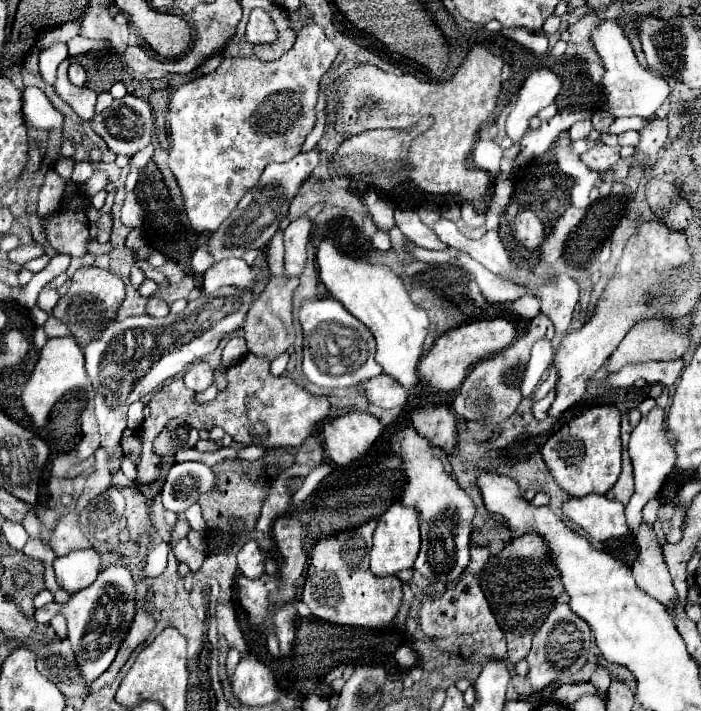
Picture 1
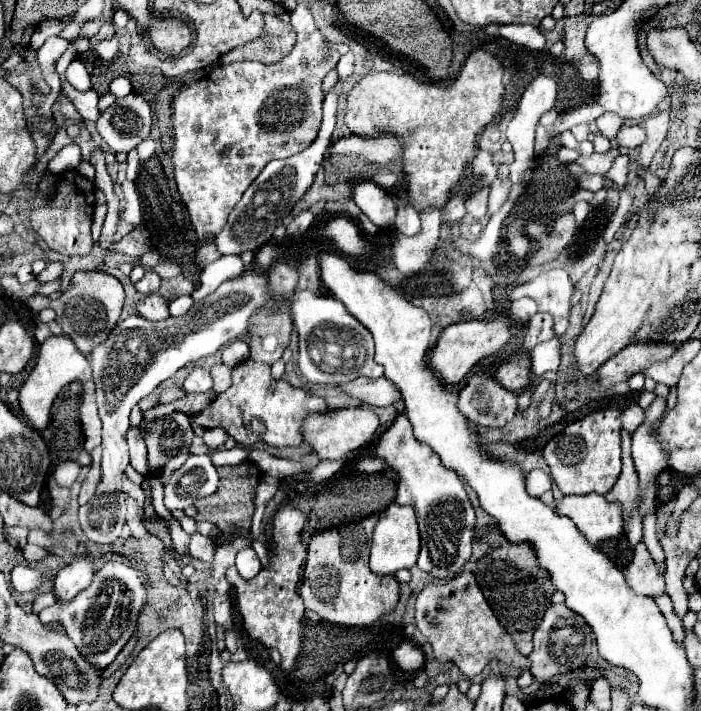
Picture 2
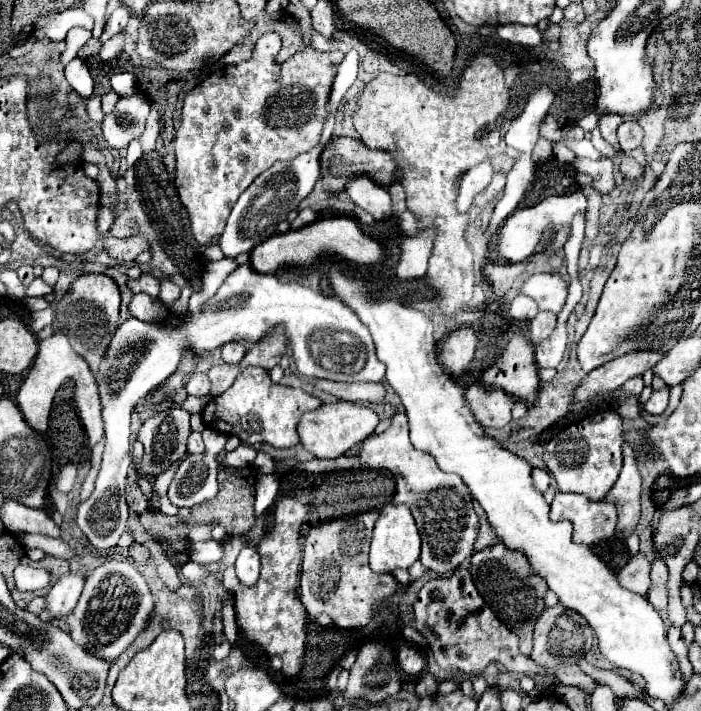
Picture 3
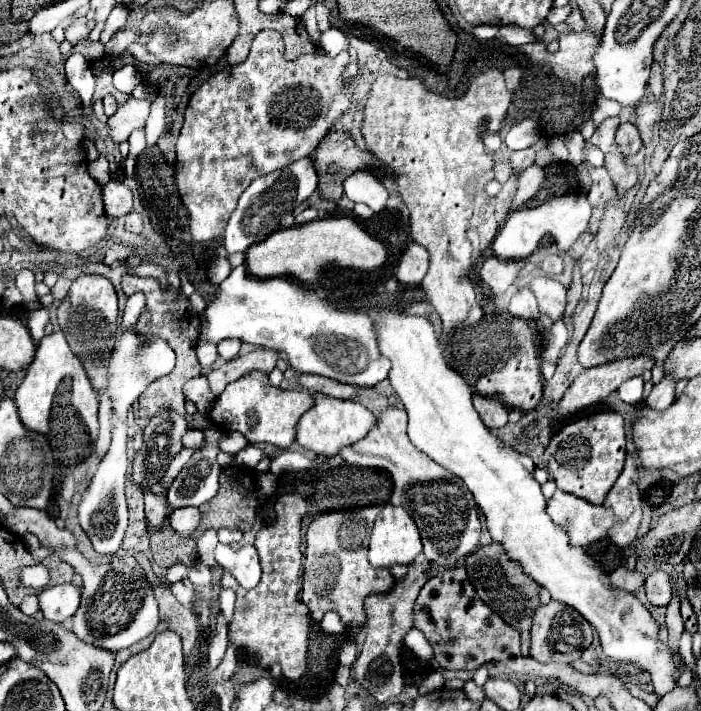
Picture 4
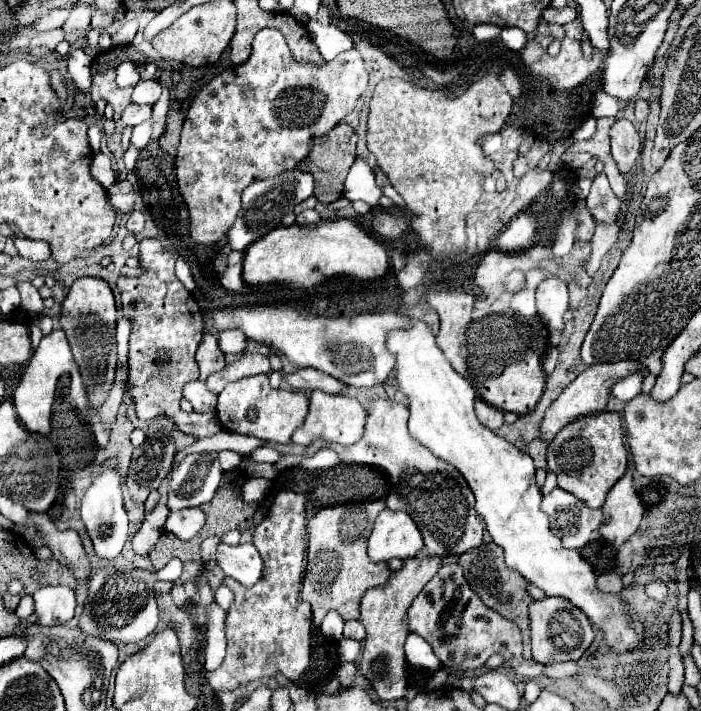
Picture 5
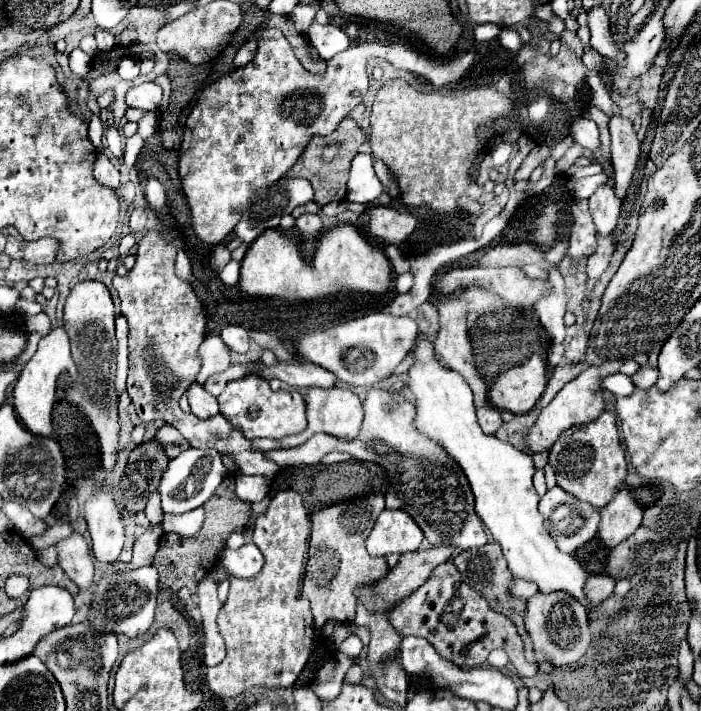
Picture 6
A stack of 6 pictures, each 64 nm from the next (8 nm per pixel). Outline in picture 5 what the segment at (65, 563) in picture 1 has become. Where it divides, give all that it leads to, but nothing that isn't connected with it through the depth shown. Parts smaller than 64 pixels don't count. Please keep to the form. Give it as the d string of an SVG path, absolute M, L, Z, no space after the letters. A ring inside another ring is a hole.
M42 586L34 594L40 624L64 624L74 616L76 594L68 586Z

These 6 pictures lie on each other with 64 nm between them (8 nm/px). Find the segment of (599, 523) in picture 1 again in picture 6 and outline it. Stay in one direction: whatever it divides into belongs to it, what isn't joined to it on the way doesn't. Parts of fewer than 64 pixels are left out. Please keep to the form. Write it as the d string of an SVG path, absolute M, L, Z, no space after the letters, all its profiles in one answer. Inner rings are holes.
M558 486L540 498L540 512L546 518L550 536L562 552L574 552L598 532L600 512Z

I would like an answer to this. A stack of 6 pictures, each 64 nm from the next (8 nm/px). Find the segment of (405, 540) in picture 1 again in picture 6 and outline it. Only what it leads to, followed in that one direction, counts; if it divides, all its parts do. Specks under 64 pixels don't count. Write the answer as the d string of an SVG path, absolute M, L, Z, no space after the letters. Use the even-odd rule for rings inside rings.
M384 510L368 540L366 548L370 556L390 556L390 554L408 554L416 552L422 544L424 536L418 524L402 510Z

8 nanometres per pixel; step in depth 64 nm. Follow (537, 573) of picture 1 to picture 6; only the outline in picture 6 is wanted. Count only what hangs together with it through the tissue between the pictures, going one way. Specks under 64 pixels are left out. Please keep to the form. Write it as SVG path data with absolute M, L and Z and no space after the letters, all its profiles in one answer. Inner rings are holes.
M488 542L488 544L480 546L480 548L464 550L464 552L456 554L454 564L456 564L456 568L460 570L462 580L464 580L466 584L470 584L476 592L480 592L480 594L486 598L486 602L490 604L492 610L508 616L508 618L516 624L516 628L518 628L518 632L520 632L520 636L522 636L522 640L524 640L526 660L528 660L528 662L536 662L534 650L532 650L532 640L530 640L530 636L528 636L528 632L526 632L526 628L524 628L526 600L524 600L524 598L514 598L514 596L510 594L510 582L514 580L514 576L508 572L508 566L504 564L504 556L502 556L502 552L500 552L500 546L498 546L496 542Z

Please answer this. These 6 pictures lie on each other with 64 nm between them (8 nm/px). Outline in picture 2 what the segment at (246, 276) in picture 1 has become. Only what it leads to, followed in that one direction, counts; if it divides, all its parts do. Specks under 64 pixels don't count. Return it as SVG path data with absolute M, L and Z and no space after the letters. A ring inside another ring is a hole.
M222 256L216 262L208 264L202 274L200 274L200 288L194 290L191 295L194 300L202 300L208 294L212 294L222 282L230 280L230 278L240 278L240 274L246 270L244 262L240 256Z

